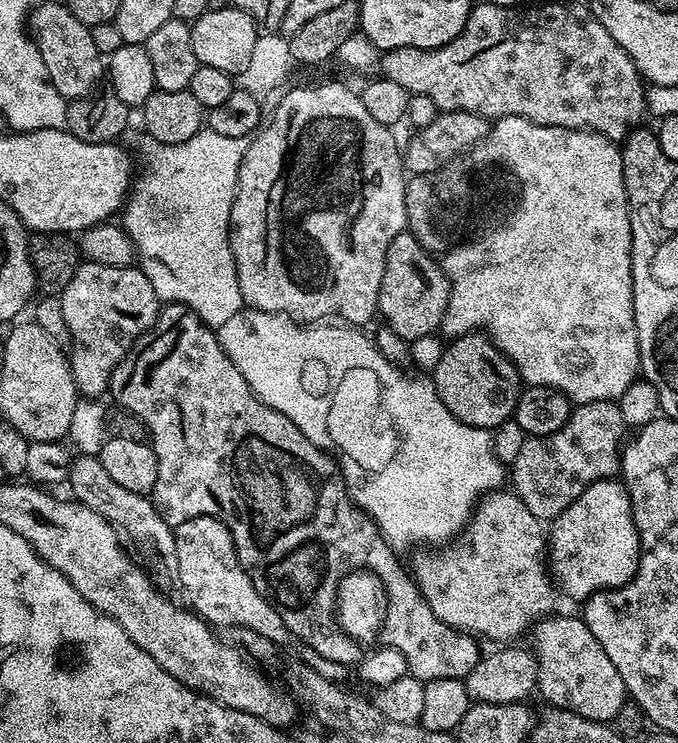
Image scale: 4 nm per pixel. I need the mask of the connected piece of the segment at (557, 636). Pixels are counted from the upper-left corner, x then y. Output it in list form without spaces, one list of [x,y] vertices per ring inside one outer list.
[[[556,615],[545,616],[530,632],[530,648],[536,654],[538,666],[536,687],[539,695],[544,695],[551,707],[573,712],[582,718],[615,721],[626,701],[622,674],[614,670],[614,662],[610,662],[606,650],[602,650],[602,642],[590,634],[579,615]]]

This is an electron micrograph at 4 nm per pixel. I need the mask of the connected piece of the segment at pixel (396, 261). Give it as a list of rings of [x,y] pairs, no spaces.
[[[400,232],[398,238],[390,242],[390,250],[386,250],[386,266],[382,270],[382,286],[378,290],[378,312],[381,317],[384,315],[383,323],[388,324],[390,330],[398,334],[398,338],[405,340],[408,336],[413,336],[416,342],[423,341],[424,336],[430,335],[435,328],[437,331],[443,325],[449,298],[448,275],[444,273],[437,257],[427,252],[412,232]]]

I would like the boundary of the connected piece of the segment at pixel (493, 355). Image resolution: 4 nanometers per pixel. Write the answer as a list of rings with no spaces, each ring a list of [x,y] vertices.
[[[483,331],[457,336],[436,360],[436,369],[430,372],[438,398],[463,424],[475,428],[495,430],[513,419],[516,403],[522,391],[522,381],[511,358],[496,347]]]

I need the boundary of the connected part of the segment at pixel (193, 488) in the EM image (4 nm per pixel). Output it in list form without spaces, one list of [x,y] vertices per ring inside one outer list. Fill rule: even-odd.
[[[165,303],[160,309],[160,317],[156,319],[154,326],[148,329],[143,336],[139,336],[135,344],[122,358],[122,362],[118,362],[118,366],[108,383],[108,392],[126,411],[133,412],[138,419],[144,420],[145,426],[148,427],[149,437],[147,436],[147,439],[158,458],[158,482],[154,482],[150,499],[159,510],[160,517],[169,526],[184,523],[187,519],[198,518],[200,515],[216,516],[224,523],[232,535],[241,566],[245,568],[246,574],[253,580],[258,594],[272,604],[274,610],[282,616],[283,622],[300,644],[302,642],[306,647],[313,648],[311,651],[317,656],[330,658],[330,662],[338,662],[345,666],[351,665],[351,660],[356,662],[361,659],[361,645],[344,632],[337,619],[337,592],[340,588],[340,580],[352,572],[365,571],[372,572],[384,584],[387,608],[382,629],[383,643],[387,647],[401,652],[402,657],[408,663],[408,671],[411,675],[421,682],[437,680],[438,678],[463,680],[465,676],[470,674],[470,670],[474,670],[474,666],[478,666],[478,662],[482,659],[482,651],[480,652],[479,646],[476,645],[479,644],[477,637],[473,636],[471,632],[459,632],[454,626],[442,622],[442,618],[438,618],[438,614],[434,614],[434,610],[430,610],[426,598],[420,593],[419,583],[414,579],[413,573],[411,571],[408,573],[400,565],[401,557],[396,549],[389,546],[382,530],[378,530],[372,517],[352,500],[352,495],[348,493],[348,487],[344,485],[344,478],[340,475],[339,464],[325,449],[310,442],[310,438],[306,438],[306,434],[302,434],[302,430],[298,430],[298,426],[294,426],[294,422],[290,422],[290,418],[286,418],[286,414],[266,406],[266,402],[262,402],[252,393],[246,378],[242,378],[242,374],[238,374],[238,366],[234,366],[234,362],[230,362],[226,350],[222,350],[215,331],[205,326],[202,318],[198,318],[196,312],[190,312],[185,304]]]

